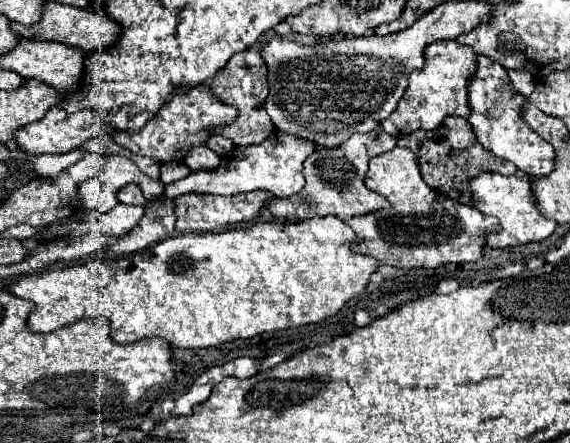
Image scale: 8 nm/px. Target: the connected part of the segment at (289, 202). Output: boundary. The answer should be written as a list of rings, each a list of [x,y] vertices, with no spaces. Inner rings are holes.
[[[382,127],[370,131],[370,133],[356,133],[348,141],[344,141],[344,147],[320,147],[304,161],[304,179],[306,185],[300,193],[290,195],[286,199],[274,199],[266,209],[270,209],[270,215],[278,219],[292,219],[292,221],[308,221],[312,217],[354,217],[354,215],[366,215],[374,213],[378,209],[388,209],[390,203],[380,195],[370,191],[364,185],[364,177],[368,171],[368,161],[384,151],[394,149],[398,143],[396,137],[388,135]]]

